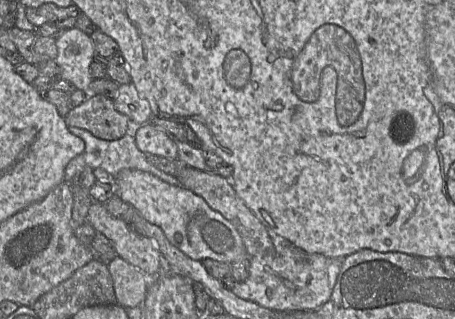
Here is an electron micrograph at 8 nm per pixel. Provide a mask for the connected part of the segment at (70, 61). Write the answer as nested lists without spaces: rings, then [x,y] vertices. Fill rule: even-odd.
[[[73,27],[61,30],[55,40],[58,53],[54,60],[60,67],[61,78],[71,82],[76,89],[87,92],[93,80],[90,64],[96,54],[90,36]]]

